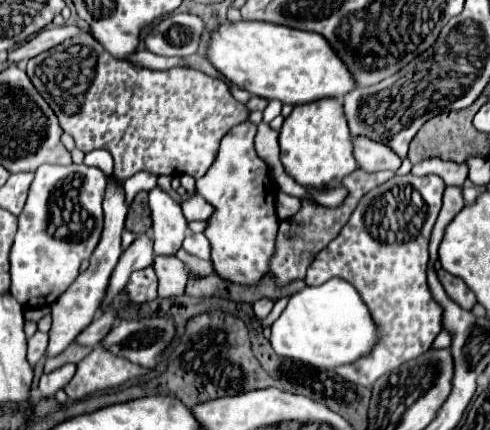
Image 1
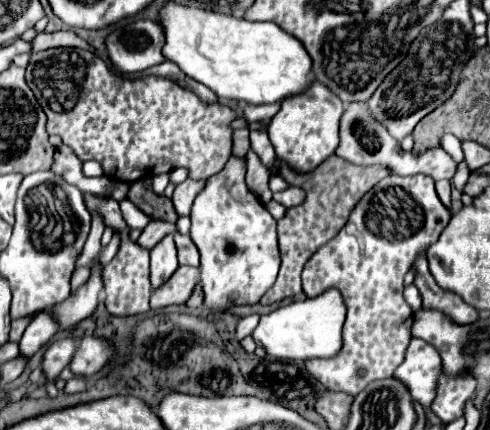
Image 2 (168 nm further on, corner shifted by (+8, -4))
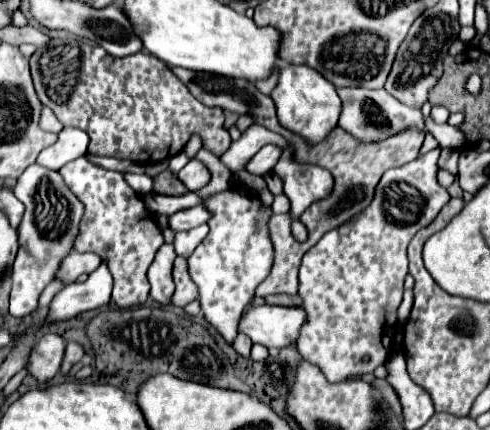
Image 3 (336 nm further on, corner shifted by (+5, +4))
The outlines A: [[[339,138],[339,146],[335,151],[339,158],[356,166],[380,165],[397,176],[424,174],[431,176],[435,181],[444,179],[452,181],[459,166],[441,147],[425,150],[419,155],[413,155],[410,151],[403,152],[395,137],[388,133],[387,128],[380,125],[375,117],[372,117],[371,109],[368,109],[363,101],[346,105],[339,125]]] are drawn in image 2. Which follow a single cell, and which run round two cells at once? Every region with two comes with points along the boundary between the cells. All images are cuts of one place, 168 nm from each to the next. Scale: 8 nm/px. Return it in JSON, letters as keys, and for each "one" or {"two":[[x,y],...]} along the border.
{"A":"one"}

